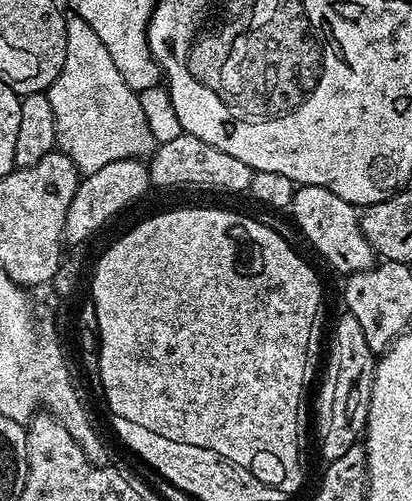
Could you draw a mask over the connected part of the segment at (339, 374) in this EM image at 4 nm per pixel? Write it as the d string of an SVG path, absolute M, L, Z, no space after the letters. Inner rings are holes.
M348 311L342 312L342 317L333 325L329 358L317 389L317 449L321 452L322 462L347 455L347 451L362 440L369 414L374 364L375 354L367 343L367 335L363 335L363 327L359 327L359 319Z

